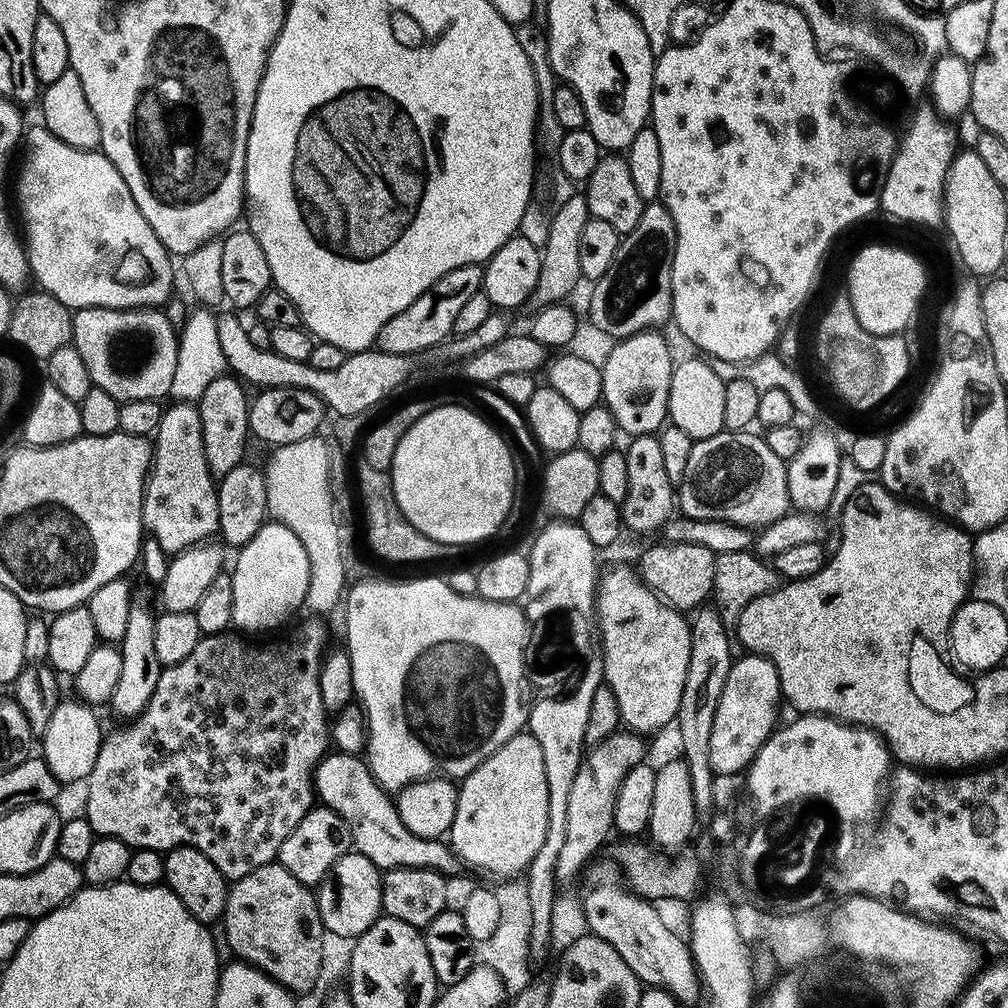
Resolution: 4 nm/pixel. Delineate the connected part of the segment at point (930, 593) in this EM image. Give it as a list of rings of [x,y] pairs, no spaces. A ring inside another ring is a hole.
[[[879,482],[858,486],[846,502],[845,508],[838,513],[838,520],[840,545],[833,556],[831,553],[827,557],[824,568],[818,570],[818,574],[805,580],[789,580],[783,587],[754,598],[740,610],[740,615],[734,621],[734,636],[740,647],[749,653],[767,656],[772,661],[780,679],[783,699],[787,703],[789,700],[797,708],[797,713],[823,714],[832,717],[833,720],[842,720],[845,724],[859,724],[862,728],[871,728],[884,737],[888,751],[901,765],[911,766],[917,770],[960,770],[965,766],[976,766],[981,762],[991,761],[994,758],[994,738],[1004,732],[1004,722],[996,716],[996,712],[990,706],[986,694],[986,672],[973,675],[973,680],[959,676],[964,674],[958,671],[950,647],[952,619],[969,595],[968,583],[972,580],[974,565],[973,537],[947,519],[915,503],[905,502]]]

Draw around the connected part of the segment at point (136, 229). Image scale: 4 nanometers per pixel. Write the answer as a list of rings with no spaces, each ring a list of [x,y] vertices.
[[[37,126],[37,128],[29,127],[26,132],[26,148],[28,144],[28,157],[24,160],[24,169],[20,172],[20,185],[15,185],[14,192],[20,195],[20,212],[18,208],[18,216],[24,219],[24,228],[22,224],[22,232],[26,237],[26,251],[28,253],[28,266],[31,272],[31,275],[34,277],[34,280],[37,280],[39,287],[43,289],[43,291],[49,292],[54,298],[58,298],[58,302],[62,302],[66,307],[71,308],[73,310],[77,308],[156,308],[157,306],[164,306],[169,301],[169,297],[173,295],[174,289],[172,289],[172,283],[175,282],[176,276],[172,273],[172,263],[174,263],[173,257],[164,248],[164,243],[162,243],[159,238],[154,234],[154,230],[150,226],[150,222],[146,222],[146,218],[142,214],[142,210],[138,210],[138,206],[134,202],[134,198],[130,194],[130,190],[126,186],[126,182],[122,178],[122,174],[118,174],[118,170],[115,166],[108,161],[107,158],[104,157],[104,153],[99,150],[89,150],[87,148],[75,148],[74,146],[70,146],[66,142],[62,142],[57,138],[55,134],[49,132],[47,128],[43,126]]]

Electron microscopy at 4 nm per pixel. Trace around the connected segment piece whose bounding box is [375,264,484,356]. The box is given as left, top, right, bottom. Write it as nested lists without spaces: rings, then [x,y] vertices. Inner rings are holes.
[[[467,264],[458,270],[450,270],[450,274],[442,274],[442,278],[434,282],[434,286],[430,286],[417,300],[410,302],[406,310],[398,310],[398,314],[394,314],[394,318],[390,318],[390,322],[382,326],[375,347],[386,354],[399,356],[416,356],[438,347],[453,335],[452,327],[460,307],[483,287],[484,270],[478,264]]]

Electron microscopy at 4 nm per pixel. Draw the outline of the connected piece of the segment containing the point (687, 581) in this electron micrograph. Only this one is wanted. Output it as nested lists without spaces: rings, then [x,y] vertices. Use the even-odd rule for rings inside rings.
[[[659,543],[650,545],[641,554],[638,567],[640,579],[670,607],[677,610],[699,609],[713,595],[716,553],[697,544]]]

